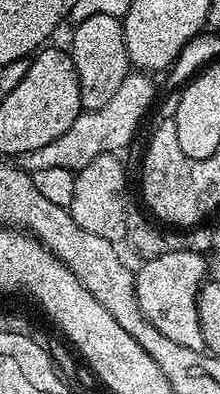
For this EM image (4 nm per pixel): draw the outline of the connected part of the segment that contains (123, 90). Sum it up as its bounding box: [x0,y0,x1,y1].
[18,72,157,172]

